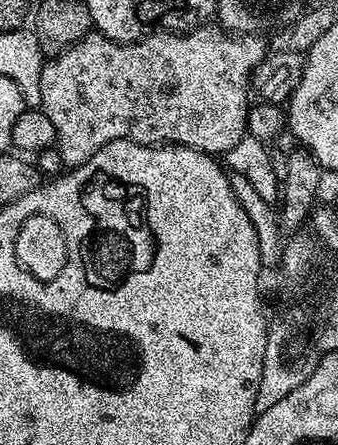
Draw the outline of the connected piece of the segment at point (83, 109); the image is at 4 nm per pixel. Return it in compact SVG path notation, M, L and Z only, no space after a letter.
M218 24L203 25L197 31L192 33L169 33L158 31L150 37L144 35L139 38L134 45L122 45L113 39L109 39L104 33L92 31L87 36L80 39L75 45L70 46L61 54L44 60L43 70L41 71L41 108L43 114L53 123L55 128L55 139L57 150L67 161L72 161L72 166L78 167L87 162L92 155L102 151L105 146L112 143L130 143L133 145L184 145L197 153L206 153L208 155L226 155L237 143L241 143L243 137L248 136L247 132L247 111L252 90L252 73L259 63L269 53L269 47L263 41L264 38L259 35L236 35L227 32L226 29Z

